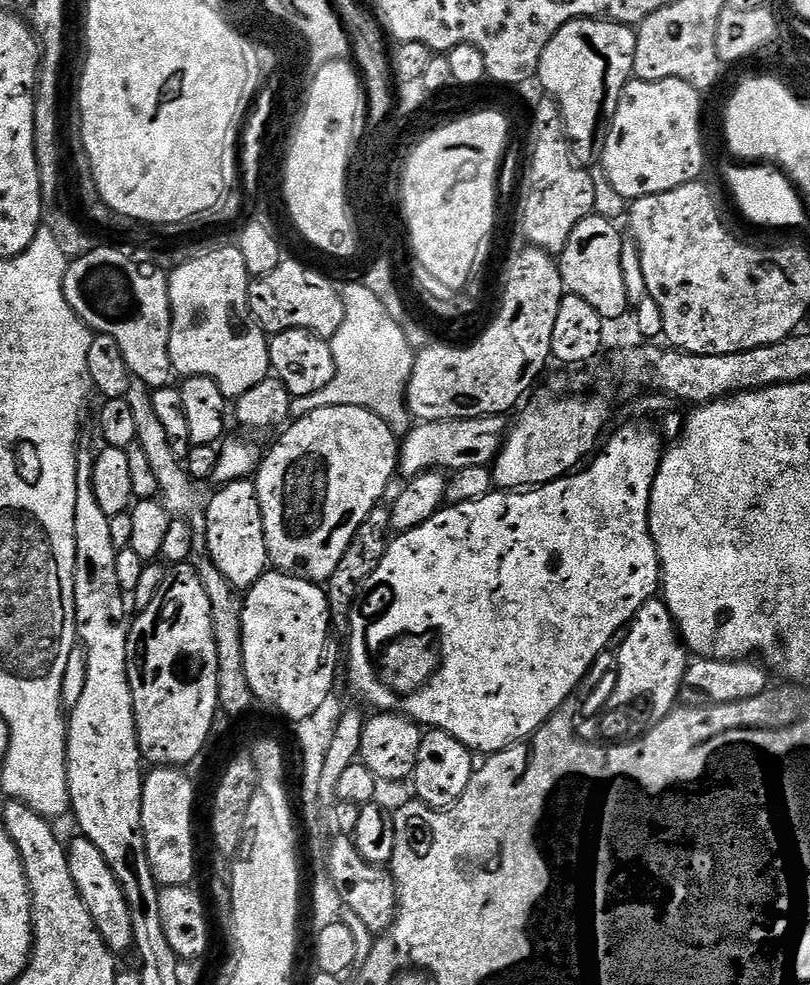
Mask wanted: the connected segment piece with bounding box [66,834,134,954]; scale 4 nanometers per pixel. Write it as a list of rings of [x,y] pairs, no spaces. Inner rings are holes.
[[[77,835],[77,840],[67,845],[70,878],[74,878],[74,886],[78,886],[78,894],[82,902],[86,902],[86,910],[90,910],[90,918],[94,918],[94,926],[98,934],[106,942],[113,954],[121,954],[133,947],[134,926],[130,926],[130,906],[126,906],[126,894],[122,894],[122,886],[118,886],[118,878],[114,878],[114,870],[102,858],[102,850],[94,846],[83,836]]]

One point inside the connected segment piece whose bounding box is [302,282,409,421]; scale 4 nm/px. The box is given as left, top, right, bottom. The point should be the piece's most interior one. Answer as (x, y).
(366, 349)

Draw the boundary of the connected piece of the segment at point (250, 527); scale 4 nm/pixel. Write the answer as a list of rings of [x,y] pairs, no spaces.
[[[235,480],[225,484],[205,507],[205,536],[212,564],[226,575],[233,588],[247,590],[269,567],[264,523],[253,481]]]

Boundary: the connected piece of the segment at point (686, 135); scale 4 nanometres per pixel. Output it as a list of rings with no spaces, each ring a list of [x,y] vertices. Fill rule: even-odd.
[[[631,79],[618,98],[618,110],[610,122],[604,143],[604,176],[608,184],[625,202],[646,198],[650,194],[666,194],[678,186],[695,184],[704,172],[704,140],[700,137],[700,96],[694,86],[681,80]]]

